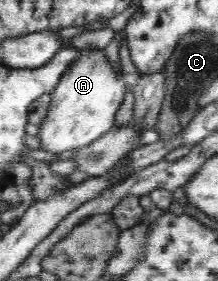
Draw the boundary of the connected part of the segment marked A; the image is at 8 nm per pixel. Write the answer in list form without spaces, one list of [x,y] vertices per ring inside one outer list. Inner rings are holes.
[[[85,49],[81,57],[75,58],[75,65],[70,63],[69,69],[62,74],[61,81],[50,93],[49,109],[37,135],[41,141],[41,150],[60,154],[97,141],[115,124],[115,113],[121,109],[127,97],[125,87],[127,83],[117,79],[113,67],[107,65],[103,51]]]

